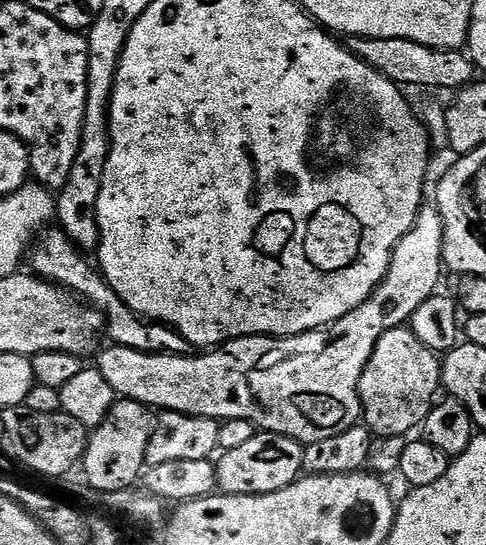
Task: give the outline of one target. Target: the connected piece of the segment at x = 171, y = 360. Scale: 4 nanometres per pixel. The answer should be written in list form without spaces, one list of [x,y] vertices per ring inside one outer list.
[[[431,215],[427,219],[426,225],[413,227],[409,229],[394,246],[389,264],[385,267],[385,272],[381,275],[381,280],[374,285],[373,289],[366,298],[359,302],[357,306],[344,313],[340,319],[336,319],[331,325],[324,325],[321,329],[313,329],[307,333],[300,335],[292,335],[291,337],[235,337],[234,340],[225,342],[217,347],[211,348],[209,351],[202,351],[199,357],[190,357],[191,355],[183,355],[181,353],[142,353],[139,349],[129,349],[123,345],[111,344],[110,349],[106,349],[98,357],[96,368],[100,375],[108,381],[108,387],[112,387],[115,394],[119,398],[127,401],[139,401],[142,405],[149,407],[154,411],[167,409],[173,413],[183,413],[189,417],[209,417],[215,422],[223,421],[247,421],[254,425],[255,430],[265,431],[268,433],[279,433],[285,437],[291,437],[293,441],[299,443],[309,443],[316,441],[320,437],[325,437],[331,431],[337,430],[343,424],[342,420],[346,417],[346,400],[351,400],[352,394],[356,389],[358,374],[364,364],[364,354],[367,352],[368,346],[381,335],[386,329],[399,328],[404,322],[409,320],[409,317],[418,306],[423,302],[431,300],[435,296],[434,288],[438,285],[438,276],[444,273],[442,264],[442,242],[435,236],[436,230],[439,228],[440,221],[437,216]]]

